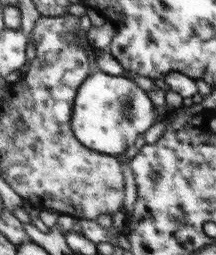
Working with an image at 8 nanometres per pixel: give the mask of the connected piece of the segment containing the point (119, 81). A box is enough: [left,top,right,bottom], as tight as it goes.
[72,71,153,156]

